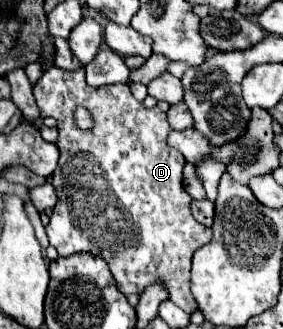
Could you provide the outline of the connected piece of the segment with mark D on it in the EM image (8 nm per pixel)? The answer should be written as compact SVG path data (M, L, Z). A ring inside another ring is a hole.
M52 65L34 85L34 97L40 107L40 117L54 117L58 121L60 133L56 143L60 149L60 161L52 175L58 203L50 223L46 225L50 245L56 247L60 257L68 257L80 251L96 253L102 257L124 295L140 293L144 287L162 281L170 293L170 301L186 313L192 313L196 309L196 301L190 291L192 257L212 239L212 229L200 225L190 213L192 197L182 185L182 169L186 161L180 151L168 147L168 135L172 129L168 127L166 113L162 113L158 107L146 109L144 103L134 99L128 85L116 83L100 89L90 87L86 83L84 67L76 71L60 71L60 67ZM76 107L90 111L94 119L92 129L84 131L76 127Z

